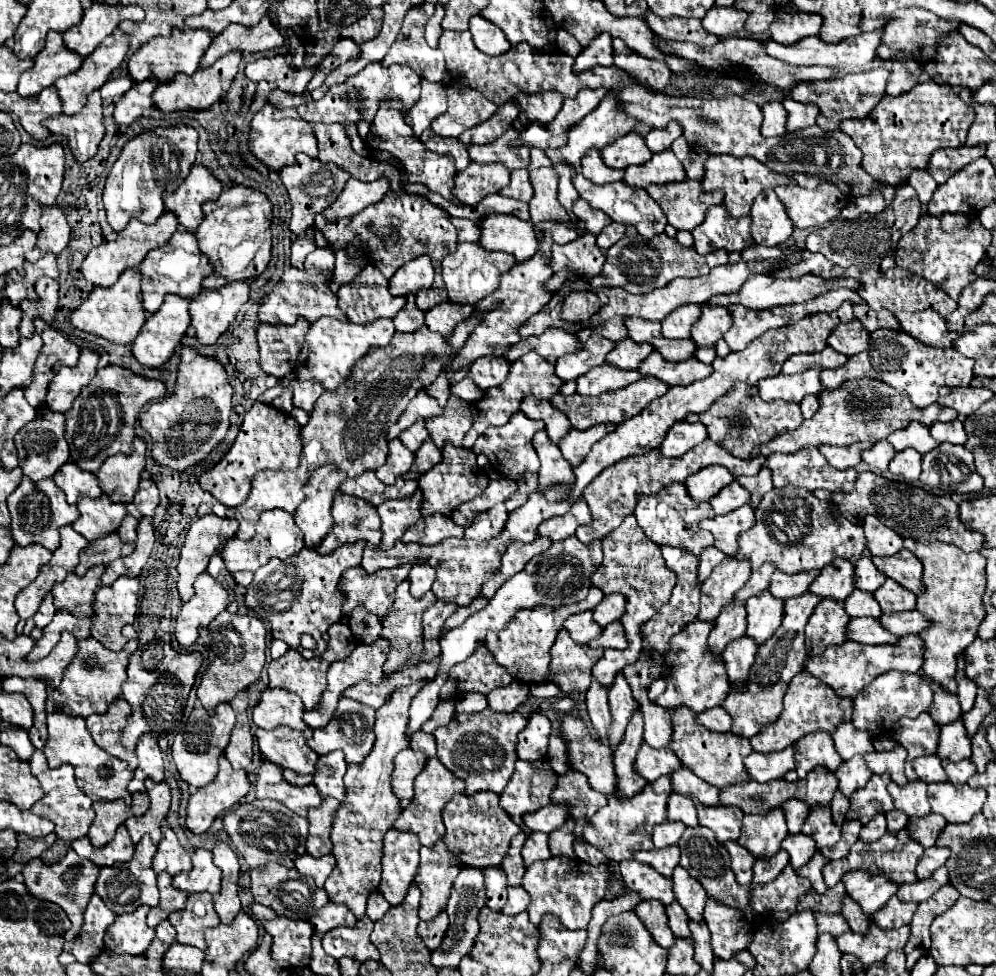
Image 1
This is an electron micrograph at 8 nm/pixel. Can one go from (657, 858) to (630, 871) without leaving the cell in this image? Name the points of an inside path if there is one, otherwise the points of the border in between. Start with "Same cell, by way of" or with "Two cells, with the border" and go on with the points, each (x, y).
Two cells, with the border (634, 858), (639, 863), (650, 865), (651, 867), (653, 867), (655, 871), (658, 871), (661, 875), (666, 875), (667, 877), (670, 877)

